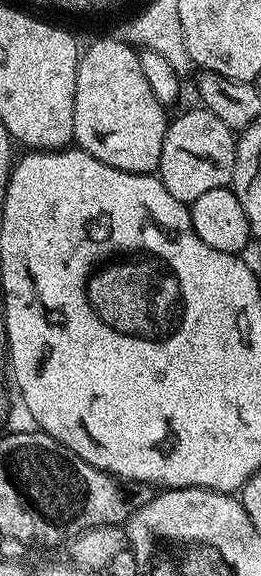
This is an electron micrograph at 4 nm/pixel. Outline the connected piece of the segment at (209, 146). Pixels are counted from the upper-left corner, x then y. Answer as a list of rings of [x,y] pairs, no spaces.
[[[199,110],[184,111],[169,122],[158,168],[158,178],[166,185],[166,193],[185,205],[191,205],[210,190],[227,188],[234,173],[237,136],[214,113]]]

